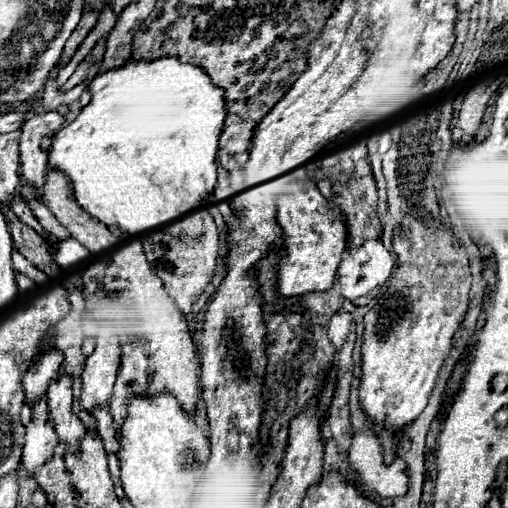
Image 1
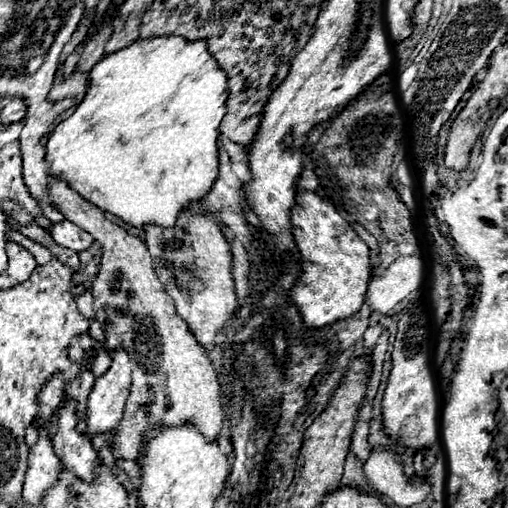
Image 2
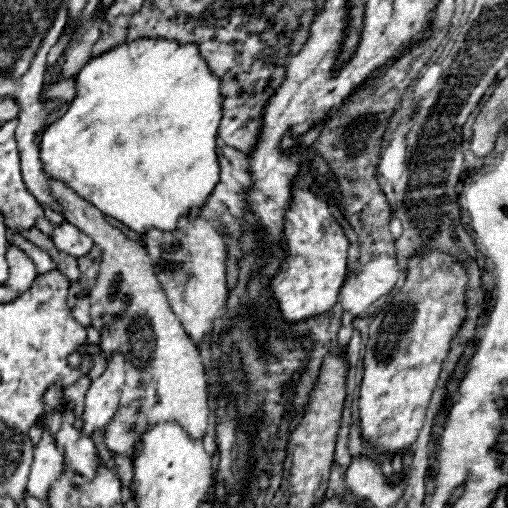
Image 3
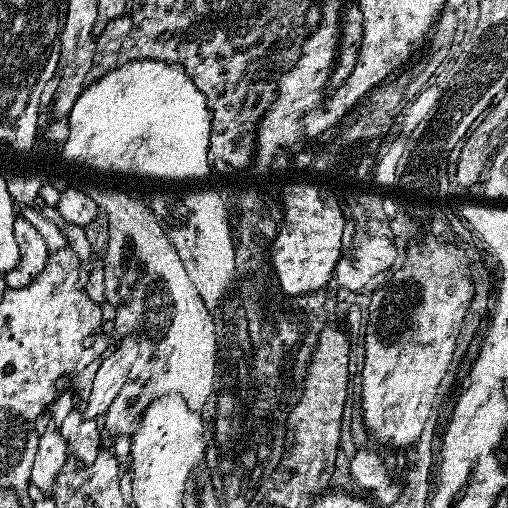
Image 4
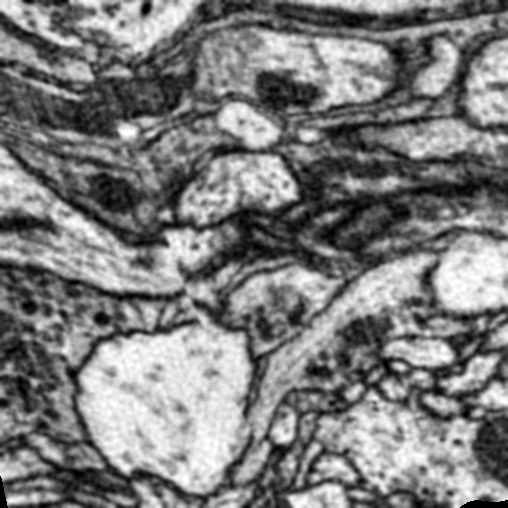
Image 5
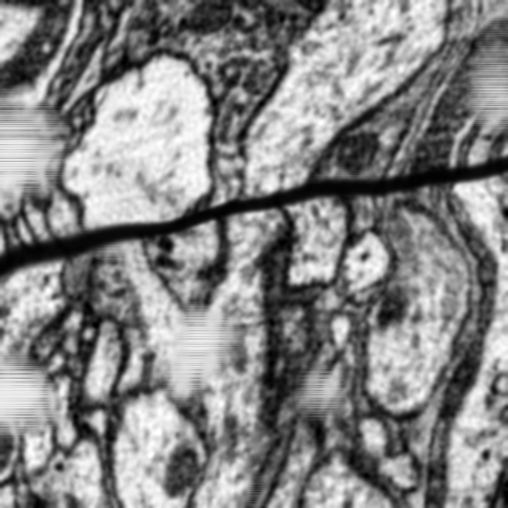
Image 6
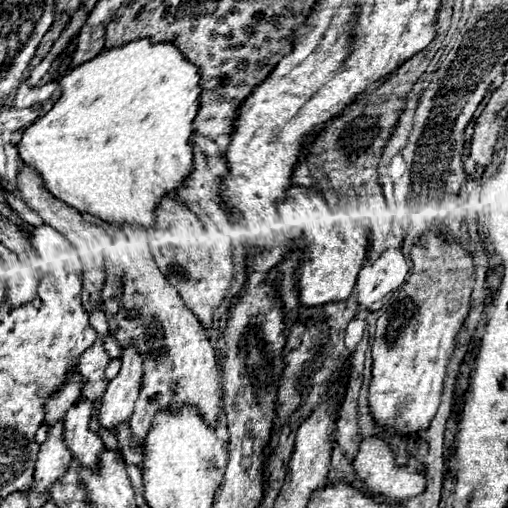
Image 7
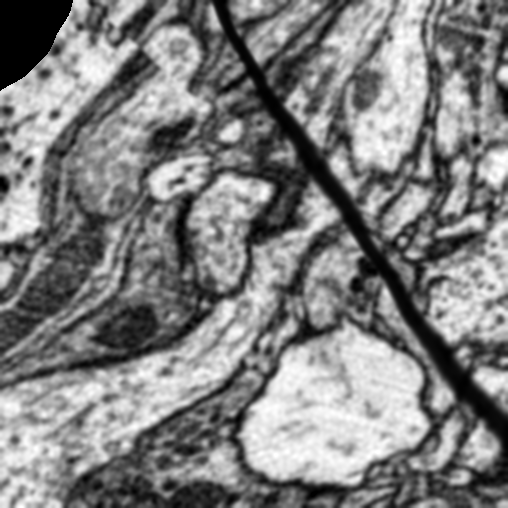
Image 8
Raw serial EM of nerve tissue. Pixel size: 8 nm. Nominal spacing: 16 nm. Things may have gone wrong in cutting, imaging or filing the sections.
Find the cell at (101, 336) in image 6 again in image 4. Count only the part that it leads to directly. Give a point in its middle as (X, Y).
(112, 375)

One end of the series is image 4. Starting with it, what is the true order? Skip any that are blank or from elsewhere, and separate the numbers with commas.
4, 3, 2, 5, 7, 1, 8, 6

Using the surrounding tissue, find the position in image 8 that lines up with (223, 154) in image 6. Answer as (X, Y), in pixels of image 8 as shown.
(259, 374)

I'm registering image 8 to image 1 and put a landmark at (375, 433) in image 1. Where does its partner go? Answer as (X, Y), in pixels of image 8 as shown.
(207, 23)

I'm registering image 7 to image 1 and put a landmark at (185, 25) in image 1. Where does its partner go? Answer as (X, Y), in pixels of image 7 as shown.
(157, 7)

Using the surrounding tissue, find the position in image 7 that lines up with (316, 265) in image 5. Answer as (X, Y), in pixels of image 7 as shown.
(228, 301)

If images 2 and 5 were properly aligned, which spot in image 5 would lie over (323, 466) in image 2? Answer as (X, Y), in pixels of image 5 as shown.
(451, 135)

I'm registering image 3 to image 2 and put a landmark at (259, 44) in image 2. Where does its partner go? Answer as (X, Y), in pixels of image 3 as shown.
(253, 49)

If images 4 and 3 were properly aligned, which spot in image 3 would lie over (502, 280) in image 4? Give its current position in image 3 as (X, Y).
(494, 303)

